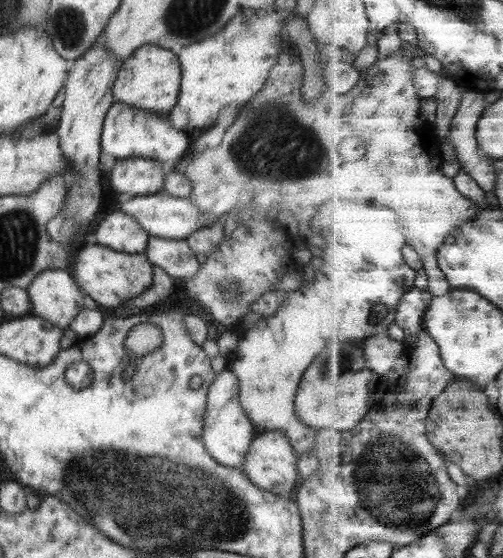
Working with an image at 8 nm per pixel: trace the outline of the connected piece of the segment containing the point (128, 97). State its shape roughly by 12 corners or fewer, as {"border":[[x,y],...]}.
{"border":[[145,44],[122,61],[116,102],[168,114],[177,105],[176,53]]}

